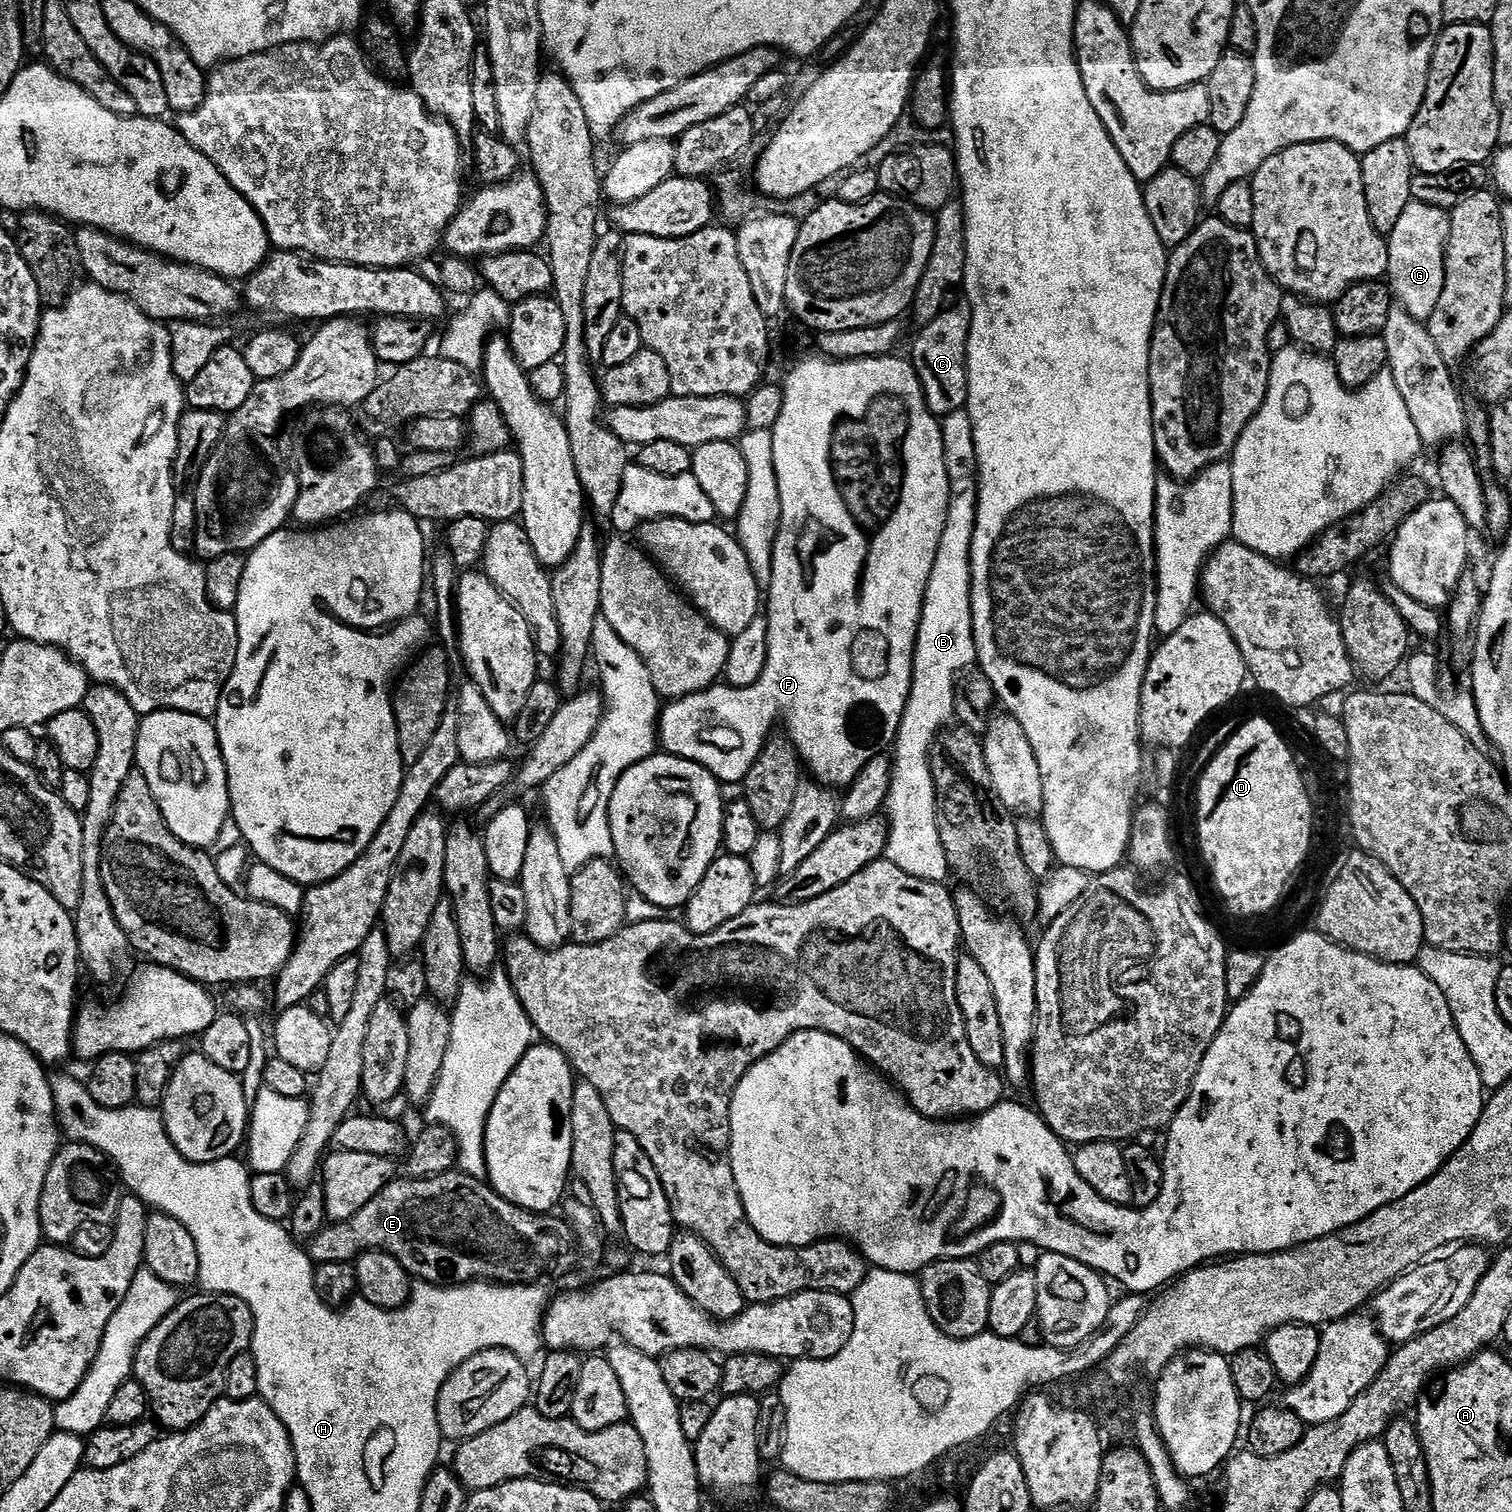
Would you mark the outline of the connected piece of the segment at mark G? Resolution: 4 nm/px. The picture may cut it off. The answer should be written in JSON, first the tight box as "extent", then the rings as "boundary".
{"extent":[1386,200,1451,322],"boundary":[[[1412,200],[1398,219],[1392,233],[1386,236],[1388,241],[1388,275],[1390,291],[1400,304],[1420,322],[1426,322],[1434,314],[1442,298],[1446,266],[1444,252],[1448,249],[1451,215],[1438,206],[1423,204]]]}

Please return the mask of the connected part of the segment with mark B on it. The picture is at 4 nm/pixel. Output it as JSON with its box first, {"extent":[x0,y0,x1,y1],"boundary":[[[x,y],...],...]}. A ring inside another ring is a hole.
{"extent":[886,532,976,881],"boundary":[[[952,532],[948,540],[940,540],[940,549],[924,591],[924,609],[920,615],[920,629],[916,635],[916,653],[912,659],[912,689],[906,702],[900,733],[894,745],[892,785],[886,801],[886,859],[894,866],[906,870],[914,878],[947,881],[950,876],[948,859],[940,841],[938,823],[938,785],[932,779],[930,753],[938,737],[953,723],[956,715],[956,685],[958,677],[976,664],[976,641],[972,639],[972,566],[970,553],[972,539],[964,532]]]}

